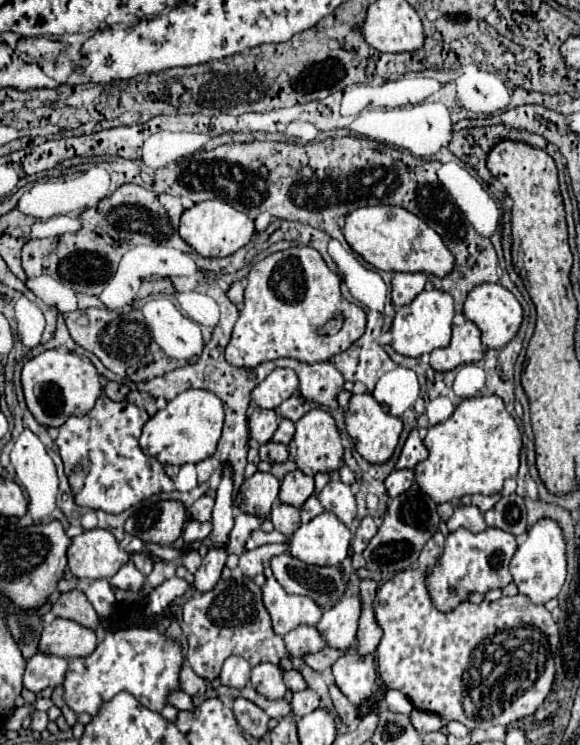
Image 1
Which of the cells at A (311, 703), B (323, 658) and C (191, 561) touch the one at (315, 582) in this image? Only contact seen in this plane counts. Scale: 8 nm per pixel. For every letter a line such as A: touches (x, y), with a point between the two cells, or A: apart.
A: apart
B: apart
C: apart

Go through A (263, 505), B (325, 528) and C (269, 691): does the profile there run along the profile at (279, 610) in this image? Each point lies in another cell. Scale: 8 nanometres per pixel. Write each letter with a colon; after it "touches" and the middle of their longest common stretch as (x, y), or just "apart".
A: apart
B: apart
C: apart

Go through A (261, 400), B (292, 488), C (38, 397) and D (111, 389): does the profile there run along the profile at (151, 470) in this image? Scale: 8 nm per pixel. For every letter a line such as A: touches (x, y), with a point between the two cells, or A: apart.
A: apart
B: apart
C: touches (84, 414)
D: touches (112, 399)

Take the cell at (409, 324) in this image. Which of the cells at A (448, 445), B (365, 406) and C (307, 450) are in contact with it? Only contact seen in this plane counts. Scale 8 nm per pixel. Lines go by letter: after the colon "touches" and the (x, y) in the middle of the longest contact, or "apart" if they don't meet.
A: apart
B: apart
C: apart

